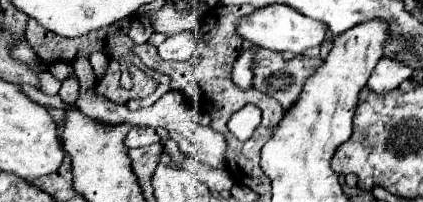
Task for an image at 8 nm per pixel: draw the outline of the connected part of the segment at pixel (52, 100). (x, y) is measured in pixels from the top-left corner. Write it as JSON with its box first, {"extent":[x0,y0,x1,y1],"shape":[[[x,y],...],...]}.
{"extent":[22,84,69,110],"shape":[[[28,84],[22,85],[22,89],[33,101],[39,103],[46,108],[55,107],[58,109],[65,110],[67,108],[67,105],[69,105],[64,103],[59,97],[59,95],[46,95]]]}

